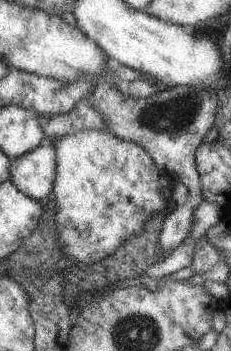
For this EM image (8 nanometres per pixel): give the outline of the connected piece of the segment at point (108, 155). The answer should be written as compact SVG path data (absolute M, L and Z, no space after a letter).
M108 129L104 130L80 130L73 134L66 134L64 137L59 137L53 144L53 148L56 154L56 177L54 180L54 187L52 188L52 197L55 199L56 211L56 231L60 233L58 236L59 245L62 246L61 250L66 253L70 259L74 259L76 263L84 263L84 265L90 265L90 263L98 263L102 261L104 257L108 257L110 253L114 253L123 241L128 241L134 233L138 233L140 230L140 224L146 221L149 217L152 217L154 213L164 211L166 207L166 197L160 190L162 189L162 179L160 179L160 168L154 163L154 160L150 157L150 154L138 143L127 141L116 137Z

